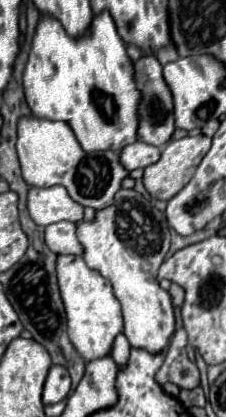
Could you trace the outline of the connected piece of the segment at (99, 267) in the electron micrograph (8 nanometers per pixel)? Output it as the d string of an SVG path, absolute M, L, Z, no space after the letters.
M119 189L113 203L95 211L91 221L77 223L77 239L83 245L85 263L111 281L113 293L121 303L123 333L131 347L159 353L169 345L175 333L173 305L165 289L159 287L157 269L169 251L169 223L165 213L155 207L153 199L145 199L135 189Z

